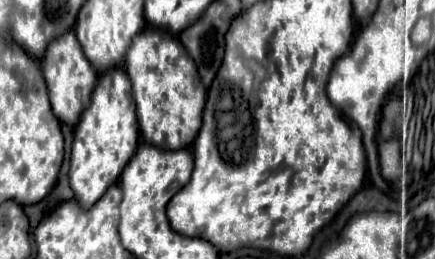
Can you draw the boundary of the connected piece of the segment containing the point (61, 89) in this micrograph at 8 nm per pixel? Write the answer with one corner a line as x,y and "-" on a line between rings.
64,33
60,41
52,41
52,45
48,45
48,53
44,53
44,61
40,61
40,67
48,85
48,97
50,97
54,115
68,125
76,125
82,111
90,105
90,93
98,79
96,69
88,65
88,59
84,57
80,43
76,41
76,35

